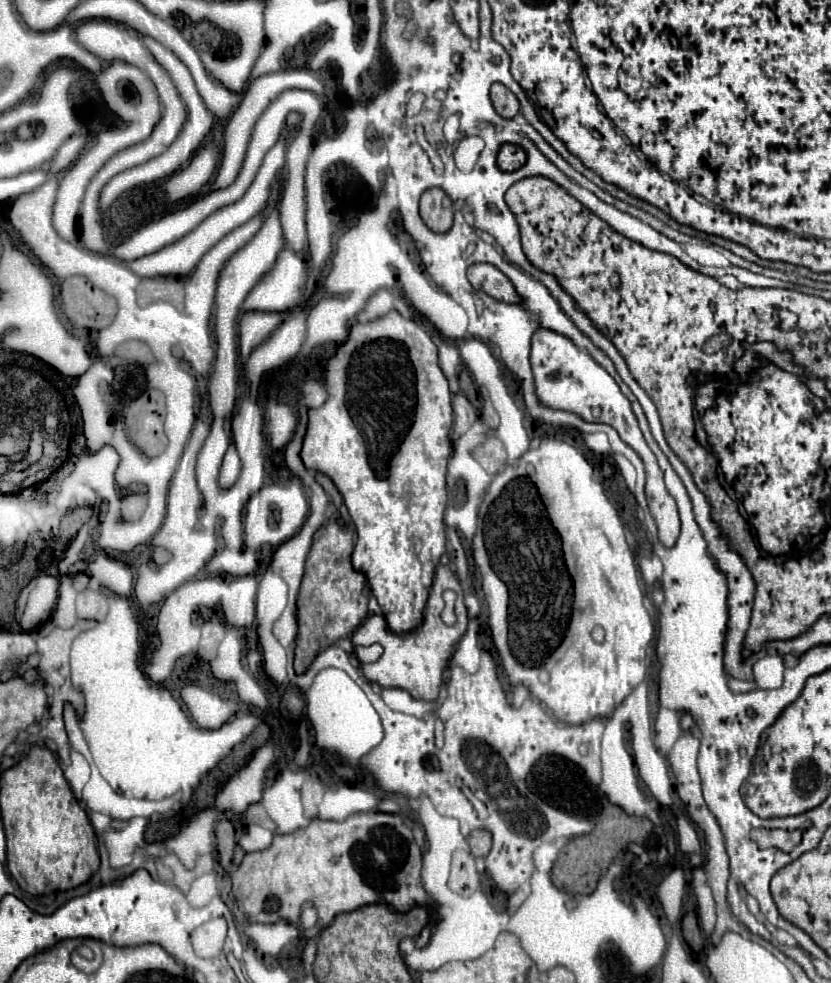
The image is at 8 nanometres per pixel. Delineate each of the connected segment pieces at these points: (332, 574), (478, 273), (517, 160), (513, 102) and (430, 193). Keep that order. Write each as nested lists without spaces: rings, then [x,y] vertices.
[[[339,514],[331,516],[327,526],[315,534],[307,558],[305,576],[297,600],[297,618],[299,618],[299,636],[295,646],[297,674],[303,674],[323,648],[335,644],[339,638],[349,638],[359,628],[359,624],[369,616],[369,608],[367,608],[369,596],[365,594],[367,580],[361,572],[355,572],[351,566],[355,534],[351,530],[341,528],[335,522],[337,516]]]
[[[473,264],[469,268],[469,282],[473,284],[473,288],[503,300],[503,302],[517,302],[519,296],[515,294],[513,284],[509,284],[507,276],[503,272],[499,272],[497,268],[493,268],[491,264]]]
[[[503,144],[499,148],[499,154],[497,154],[497,166],[503,170],[503,172],[515,172],[519,170],[527,160],[527,154],[521,146],[517,144]]]
[[[493,84],[491,86],[491,102],[493,102],[493,108],[497,110],[499,116],[503,118],[513,118],[517,112],[519,112],[519,100],[515,98],[515,94],[505,88],[503,84]]]
[[[431,188],[421,196],[419,214],[429,230],[447,232],[453,224],[453,202],[441,188]]]

